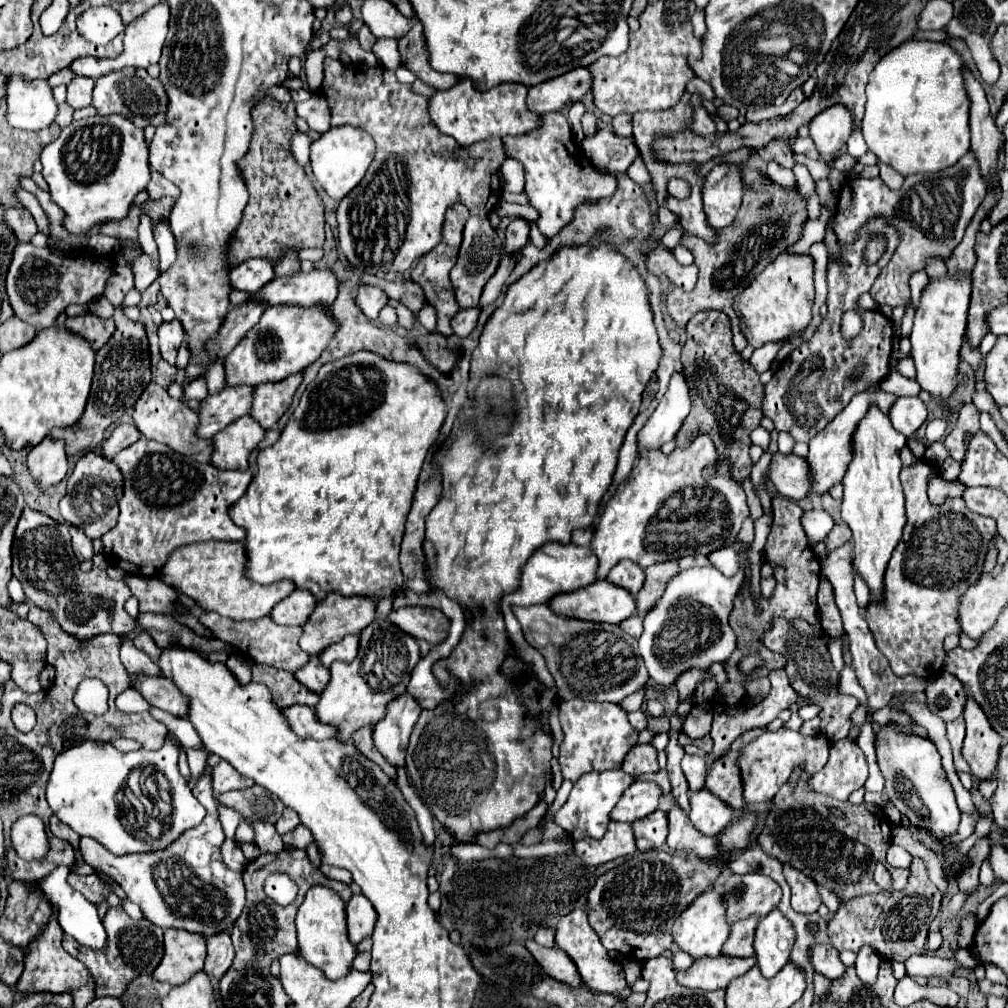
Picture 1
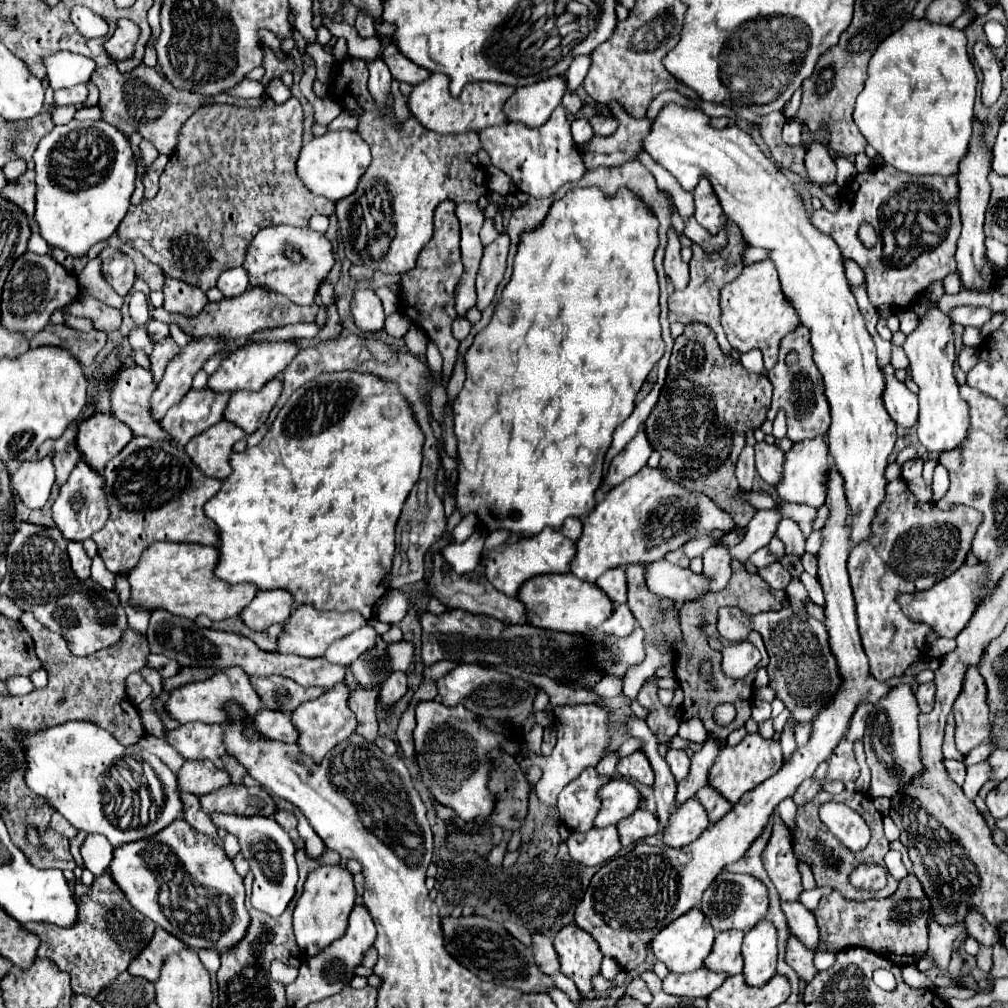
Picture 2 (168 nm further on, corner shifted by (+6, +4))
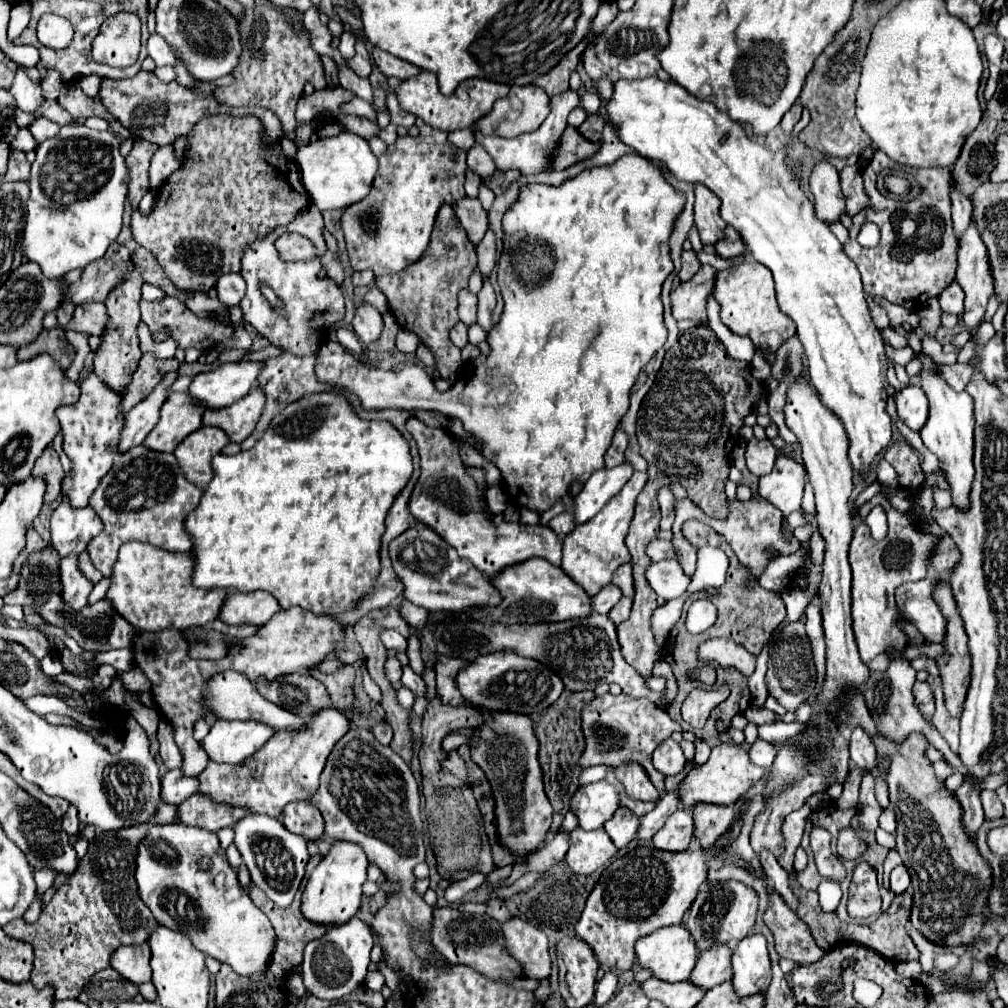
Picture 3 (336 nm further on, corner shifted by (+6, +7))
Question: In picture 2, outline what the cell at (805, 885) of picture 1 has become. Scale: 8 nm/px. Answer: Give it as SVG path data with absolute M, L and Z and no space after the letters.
M774 817L774 831L762 853L762 861L782 897L782 901L800 899L800 893L804 889L802 889L802 881L800 881L798 859L792 853L788 829L780 817Z

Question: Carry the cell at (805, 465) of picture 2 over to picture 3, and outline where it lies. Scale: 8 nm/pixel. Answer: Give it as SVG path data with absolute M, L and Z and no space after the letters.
M778 456L774 470L760 478L758 494L760 498L776 506L782 516L788 516L800 508L804 492L804 474L806 472L802 464L796 464L788 456Z

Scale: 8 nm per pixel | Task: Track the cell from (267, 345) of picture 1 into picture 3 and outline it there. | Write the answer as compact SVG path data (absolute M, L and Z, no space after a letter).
M228 362L192 378L188 394L204 408L224 408L244 398L256 384L262 362Z

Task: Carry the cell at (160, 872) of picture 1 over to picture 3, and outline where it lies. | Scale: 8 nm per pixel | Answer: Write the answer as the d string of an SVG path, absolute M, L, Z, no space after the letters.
M178 824L152 826L138 846L136 882L140 898L162 926L184 932L200 952L230 964L236 974L252 982L266 980L266 966L276 944L274 928L238 884L224 850L220 858L220 842L214 832Z

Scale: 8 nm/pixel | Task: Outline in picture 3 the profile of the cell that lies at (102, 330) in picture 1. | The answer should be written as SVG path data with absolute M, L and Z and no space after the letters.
M56 328L56 330L42 330L40 336L28 344L28 346L22 346L18 348L18 362L24 362L24 360L30 360L38 354L50 354L58 366L62 370L68 370L68 366L72 364L72 352L66 348L68 344L64 342L64 332L62 328Z

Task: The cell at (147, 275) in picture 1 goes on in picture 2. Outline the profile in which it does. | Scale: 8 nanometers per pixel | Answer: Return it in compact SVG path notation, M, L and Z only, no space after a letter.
M104 249L102 257L102 273L106 281L114 287L114 291L126 297L134 285L134 261L116 249Z

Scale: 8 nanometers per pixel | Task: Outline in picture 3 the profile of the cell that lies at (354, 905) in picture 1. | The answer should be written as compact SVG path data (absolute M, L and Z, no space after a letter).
M358 916L350 918L350 922L344 922L342 926L334 926L322 938L306 946L302 962L302 972L304 972L302 976L306 990L322 1000L330 1002L342 1000L342 996L348 996L364 982L370 964L372 946L374 946L374 936L370 934L370 926L362 922Z

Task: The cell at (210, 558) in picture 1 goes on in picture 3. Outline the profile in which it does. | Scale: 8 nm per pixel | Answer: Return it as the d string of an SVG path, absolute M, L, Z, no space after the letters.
M126 542L114 562L110 588L104 596L112 608L134 628L160 632L166 628L186 630L212 622L226 598L222 588L194 588L192 586L194 560L190 552L174 554L142 542Z

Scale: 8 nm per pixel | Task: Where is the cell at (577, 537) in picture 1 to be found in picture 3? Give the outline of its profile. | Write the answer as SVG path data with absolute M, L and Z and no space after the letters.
M562 512L560 516L556 516L556 518L552 518L550 522L548 522L548 526L558 534L558 536L566 536L566 534L570 534L572 530L574 530L574 516L570 514L570 512Z

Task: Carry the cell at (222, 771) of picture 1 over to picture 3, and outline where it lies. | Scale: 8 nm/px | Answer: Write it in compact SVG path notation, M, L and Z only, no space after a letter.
M170 770L162 778L162 802L178 806L184 798L198 792L198 778L182 776L182 770Z

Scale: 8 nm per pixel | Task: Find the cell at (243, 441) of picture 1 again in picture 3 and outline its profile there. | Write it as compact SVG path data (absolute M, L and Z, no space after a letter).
M198 428L190 436L186 436L174 456L182 466L182 474L186 474L188 482L194 482L198 488L206 488L212 480L210 460L228 444L228 436L220 428Z

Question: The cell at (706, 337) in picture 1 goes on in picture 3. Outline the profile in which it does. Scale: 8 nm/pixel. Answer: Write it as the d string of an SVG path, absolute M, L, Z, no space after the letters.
M696 326L680 334L672 352L668 350L664 362L656 374L654 386L644 396L636 434L640 454L648 462L648 482L636 498L636 514L628 530L628 550L632 554L634 576L634 606L626 622L618 626L618 642L622 646L624 660L634 666L644 678L652 676L652 666L660 658L660 648L654 642L650 630L650 616L656 610L656 594L650 590L644 570L650 564L646 546L656 538L656 496L660 488L680 482L688 490L688 496L712 518L726 518L728 500L724 494L724 482L730 468L730 452L738 442L740 428L752 406L764 398L764 386L750 390L748 364L730 358L708 326Z

